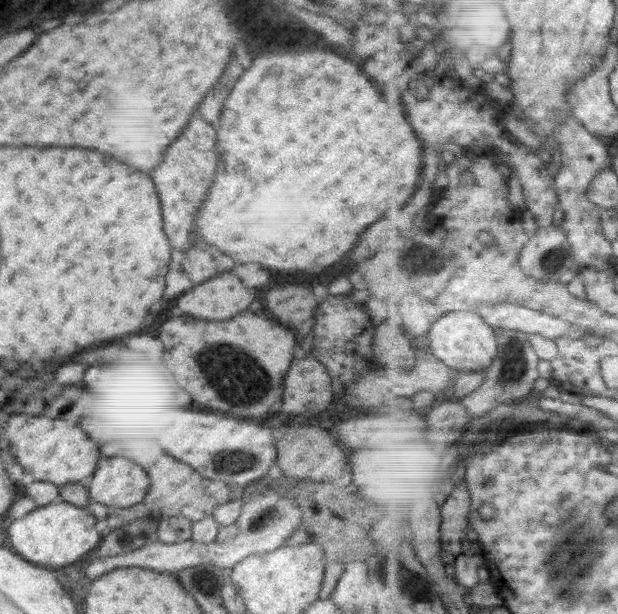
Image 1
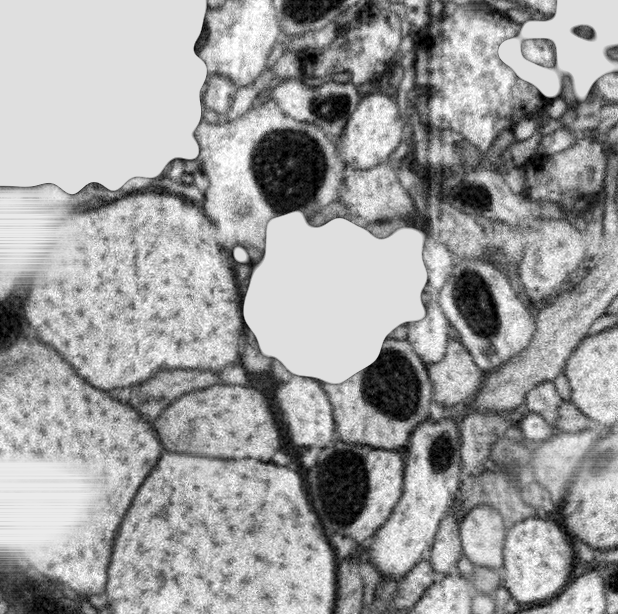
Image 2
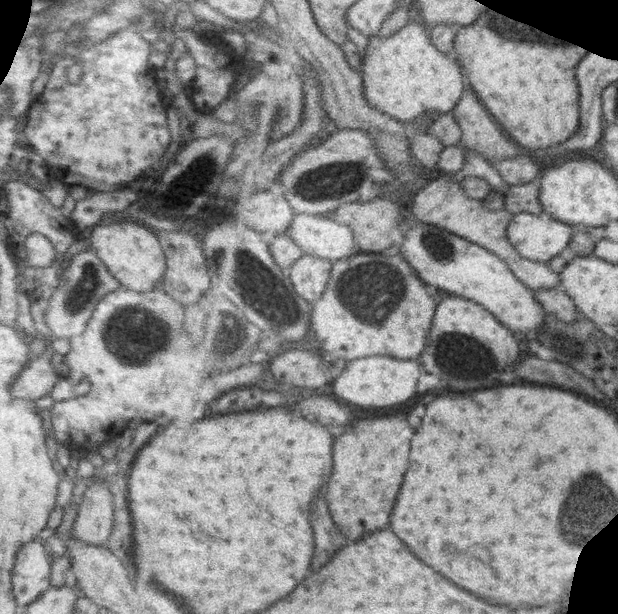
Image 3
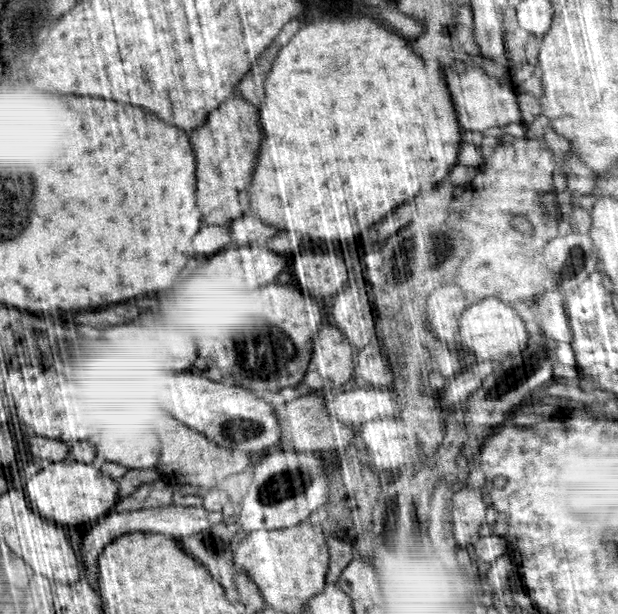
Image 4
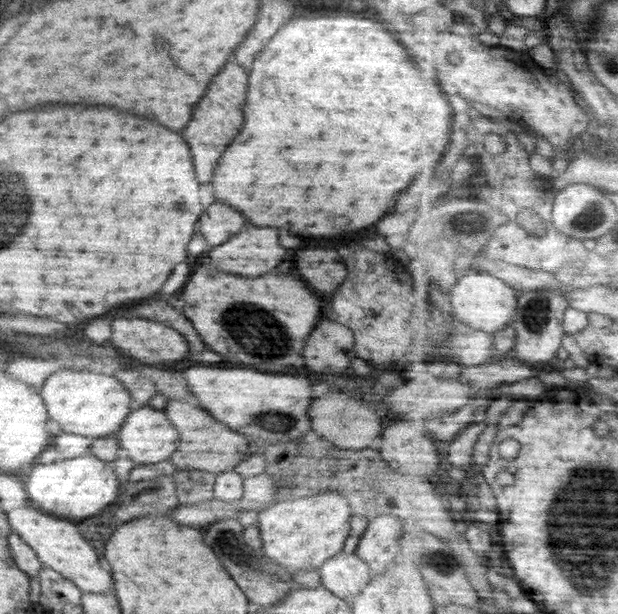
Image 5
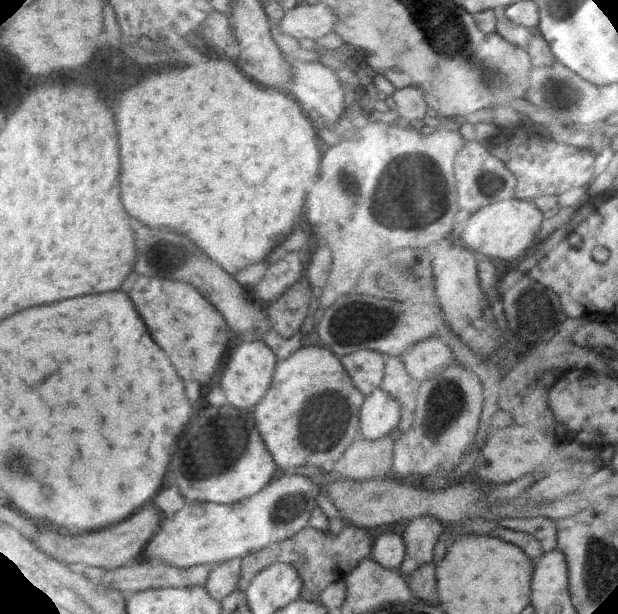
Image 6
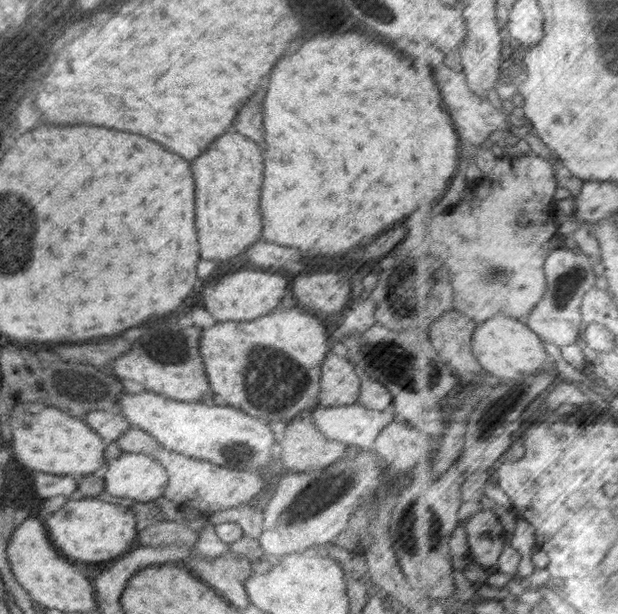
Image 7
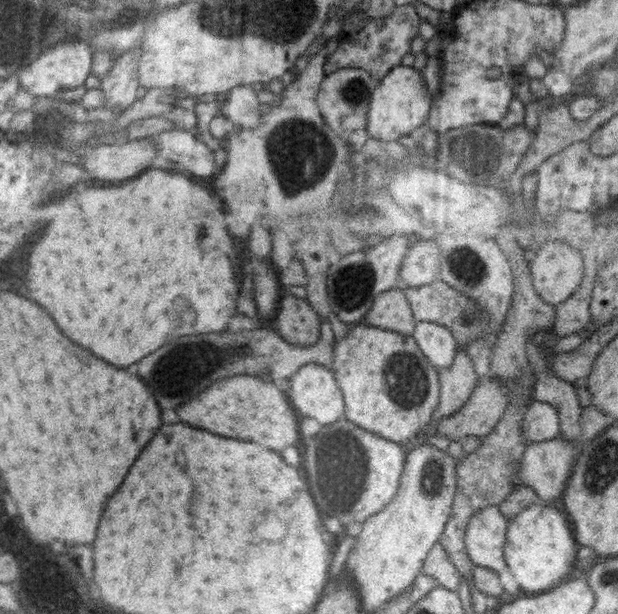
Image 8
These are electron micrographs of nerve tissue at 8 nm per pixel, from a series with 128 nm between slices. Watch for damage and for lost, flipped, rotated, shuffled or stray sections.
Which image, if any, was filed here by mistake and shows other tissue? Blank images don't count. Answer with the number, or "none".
none

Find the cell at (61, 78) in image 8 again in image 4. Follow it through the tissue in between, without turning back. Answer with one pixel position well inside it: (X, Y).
(537, 16)

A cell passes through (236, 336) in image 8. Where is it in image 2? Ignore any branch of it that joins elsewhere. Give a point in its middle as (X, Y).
(150, 397)

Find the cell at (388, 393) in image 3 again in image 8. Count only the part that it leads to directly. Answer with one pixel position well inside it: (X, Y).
(316, 394)

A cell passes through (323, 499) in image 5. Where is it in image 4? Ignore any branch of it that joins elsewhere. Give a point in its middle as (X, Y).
(290, 567)

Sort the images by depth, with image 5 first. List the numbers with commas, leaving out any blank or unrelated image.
5, 1, 4, 7, 3, 2, 6, 8

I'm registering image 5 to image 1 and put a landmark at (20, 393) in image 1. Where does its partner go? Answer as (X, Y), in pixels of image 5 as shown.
(46, 344)

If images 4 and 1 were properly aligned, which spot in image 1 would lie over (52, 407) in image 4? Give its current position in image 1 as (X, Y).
(34, 451)

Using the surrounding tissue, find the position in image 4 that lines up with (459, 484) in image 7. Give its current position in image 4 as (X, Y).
(444, 471)

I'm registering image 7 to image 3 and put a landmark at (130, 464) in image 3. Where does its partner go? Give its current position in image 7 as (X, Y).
(464, 155)

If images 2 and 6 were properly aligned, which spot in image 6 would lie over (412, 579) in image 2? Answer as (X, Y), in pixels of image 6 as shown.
(194, 563)

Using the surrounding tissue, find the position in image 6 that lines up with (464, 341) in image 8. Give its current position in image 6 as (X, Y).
(394, 441)

